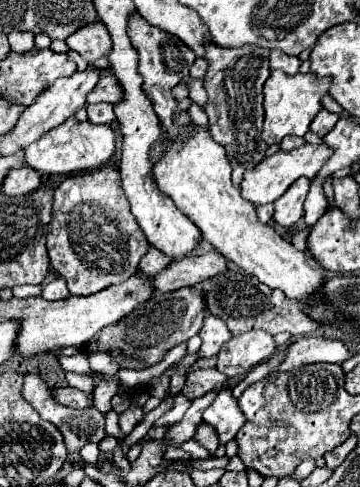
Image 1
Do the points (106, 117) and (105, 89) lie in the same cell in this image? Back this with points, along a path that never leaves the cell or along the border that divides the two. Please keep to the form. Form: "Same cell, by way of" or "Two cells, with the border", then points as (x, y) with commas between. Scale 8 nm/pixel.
Two cells, with the border (87, 104), (99, 104), (100, 102), (107, 102), (115, 105)

